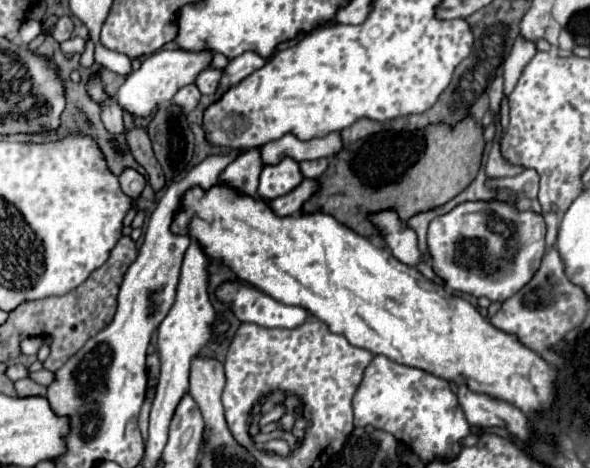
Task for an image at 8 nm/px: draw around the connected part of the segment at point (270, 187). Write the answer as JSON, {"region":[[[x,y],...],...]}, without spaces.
{"region":[[[283,159],[277,165],[265,165],[259,177],[257,195],[263,199],[277,199],[303,181],[299,163],[295,159]]]}

